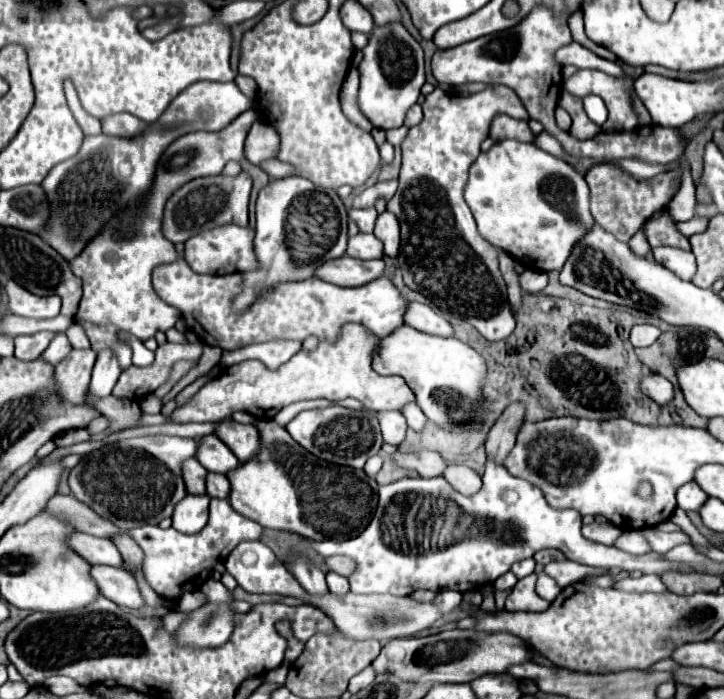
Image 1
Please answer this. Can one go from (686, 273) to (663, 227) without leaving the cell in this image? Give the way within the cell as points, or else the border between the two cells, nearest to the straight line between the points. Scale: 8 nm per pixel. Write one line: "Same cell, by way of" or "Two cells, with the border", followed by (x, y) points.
Two cells, with the border (651, 248), (670, 246), (677, 247), (678, 249), (683, 249), (684, 251), (691, 251)

